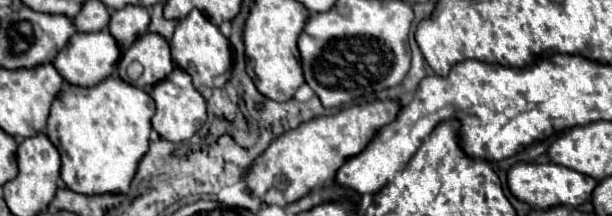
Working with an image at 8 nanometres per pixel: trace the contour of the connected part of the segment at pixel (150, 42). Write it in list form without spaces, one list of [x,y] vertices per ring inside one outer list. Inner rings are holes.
[[[147,32],[143,34],[131,48],[127,48],[119,60],[119,76],[139,88],[149,88],[161,82],[165,76],[171,74],[173,70],[173,60],[171,60],[171,48],[169,42],[161,34]],[[131,62],[139,62],[143,66],[143,74],[137,80],[127,78],[127,66]]]

